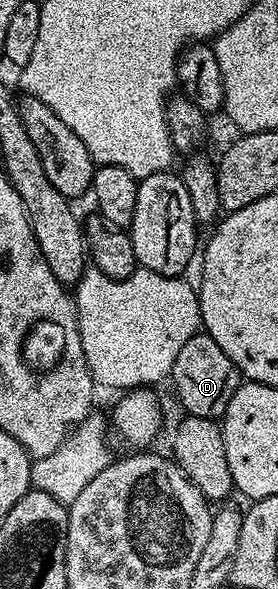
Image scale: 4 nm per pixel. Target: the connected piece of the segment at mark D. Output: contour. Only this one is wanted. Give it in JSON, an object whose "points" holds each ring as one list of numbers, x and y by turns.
{"points":[[199,331,183,344,182,351,174,360,171,383,176,388,176,397,187,416,220,419,230,399,234,399,234,391,238,391,242,378,230,355,226,355,226,351,222,351,222,347,218,347,218,343,214,343,208,333]]}

